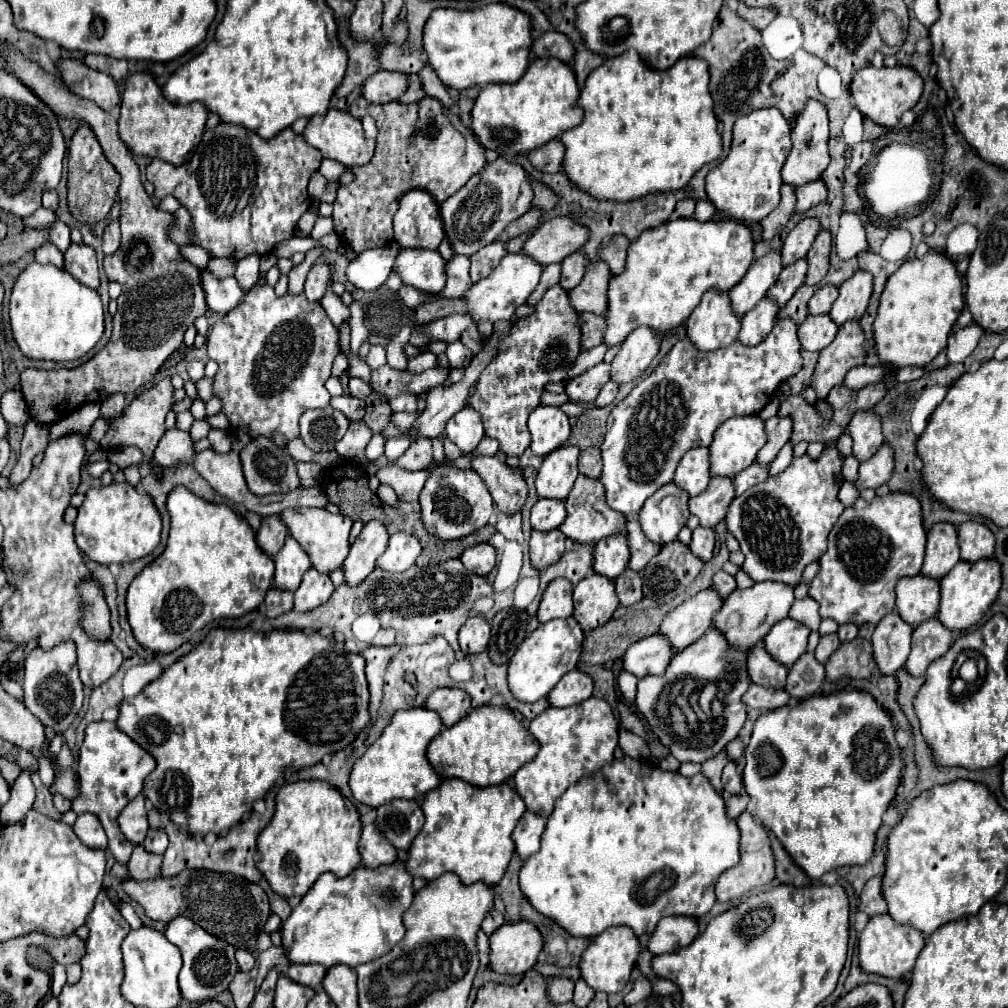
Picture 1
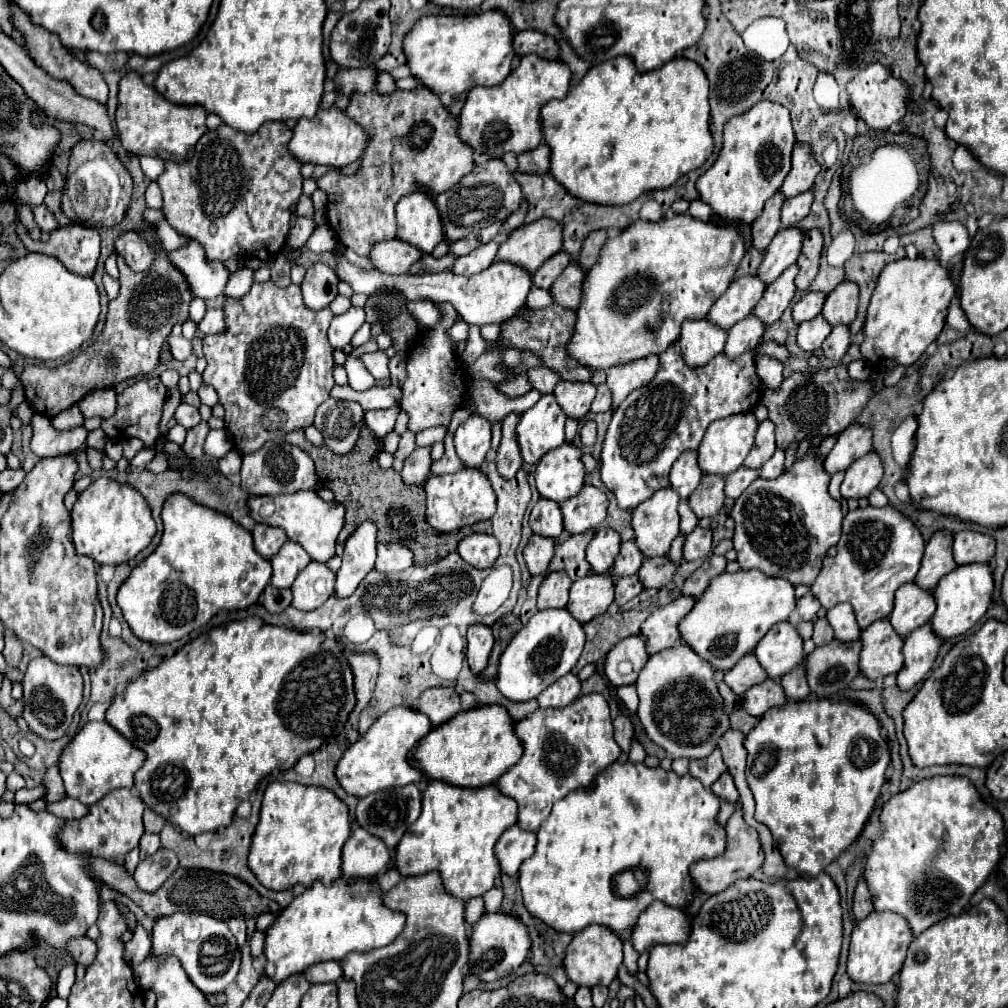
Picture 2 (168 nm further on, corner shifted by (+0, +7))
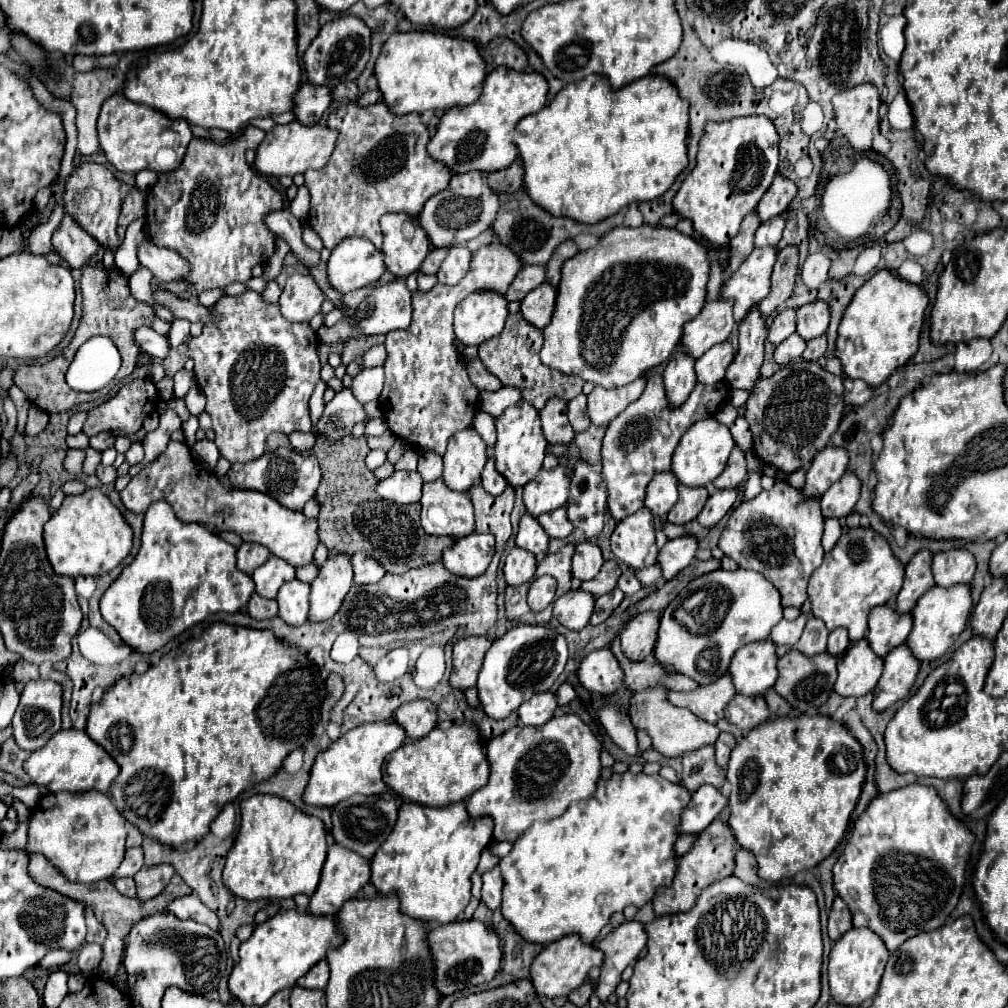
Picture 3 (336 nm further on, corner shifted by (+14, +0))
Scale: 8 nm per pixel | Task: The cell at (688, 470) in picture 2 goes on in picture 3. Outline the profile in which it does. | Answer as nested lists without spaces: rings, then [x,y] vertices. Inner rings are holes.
[[[664,472],[654,476],[654,480],[646,488],[644,506],[652,512],[654,518],[662,518],[670,512],[678,498],[678,480],[672,472]]]

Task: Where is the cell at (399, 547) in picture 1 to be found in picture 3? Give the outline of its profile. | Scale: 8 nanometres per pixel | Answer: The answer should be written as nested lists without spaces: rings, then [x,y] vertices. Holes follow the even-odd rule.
[[[360,552],[354,554],[350,562],[354,568],[354,584],[376,584],[386,574],[378,562],[370,560],[370,556],[362,556]]]

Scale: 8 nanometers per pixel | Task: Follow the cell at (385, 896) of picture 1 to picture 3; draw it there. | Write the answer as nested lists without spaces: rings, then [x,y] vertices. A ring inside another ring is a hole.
[[[282,910],[264,924],[254,926],[252,936],[240,946],[240,960],[228,978],[228,990],[240,1004],[264,1006],[278,990],[296,986],[298,978],[304,976],[316,962],[324,960],[328,950],[340,946],[342,934],[336,930],[332,916],[312,918],[308,912]]]

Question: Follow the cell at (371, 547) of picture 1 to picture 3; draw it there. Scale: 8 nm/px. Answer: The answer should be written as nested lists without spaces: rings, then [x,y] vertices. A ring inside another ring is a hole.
[[[350,556],[328,558],[320,568],[310,592],[310,622],[330,620],[342,606],[348,590],[352,586]]]

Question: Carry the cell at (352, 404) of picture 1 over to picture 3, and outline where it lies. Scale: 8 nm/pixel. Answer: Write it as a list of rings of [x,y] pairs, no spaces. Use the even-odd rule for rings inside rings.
[[[318,380],[318,384],[316,384],[316,388],[312,393],[312,398],[310,398],[310,412],[312,412],[312,428],[313,434],[318,437],[318,430],[316,424],[318,424],[318,420],[320,420],[320,416],[324,412],[324,400],[322,400],[322,396],[324,396],[324,380]]]

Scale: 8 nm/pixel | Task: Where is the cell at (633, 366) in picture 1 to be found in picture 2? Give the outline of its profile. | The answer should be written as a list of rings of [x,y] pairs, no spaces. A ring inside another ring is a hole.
[[[656,355],[640,357],[622,365],[614,365],[608,369],[608,381],[606,385],[612,389],[612,407],[618,407],[628,393],[632,393],[638,387],[648,385],[648,381],[654,377],[658,365]]]

